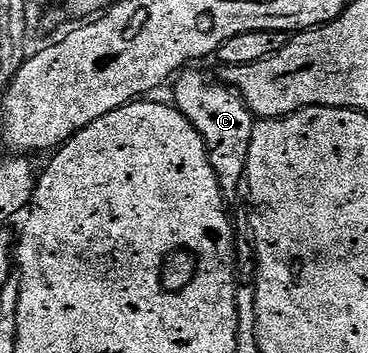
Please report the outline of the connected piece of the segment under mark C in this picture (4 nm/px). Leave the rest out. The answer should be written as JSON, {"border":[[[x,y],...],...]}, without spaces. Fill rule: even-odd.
{"border":[[[188,67],[174,78],[175,98],[173,104],[201,135],[211,160],[213,171],[223,189],[224,198],[235,197],[244,188],[247,179],[249,143],[253,143],[256,116],[243,102],[243,97],[230,85],[215,81],[199,67]]]}

